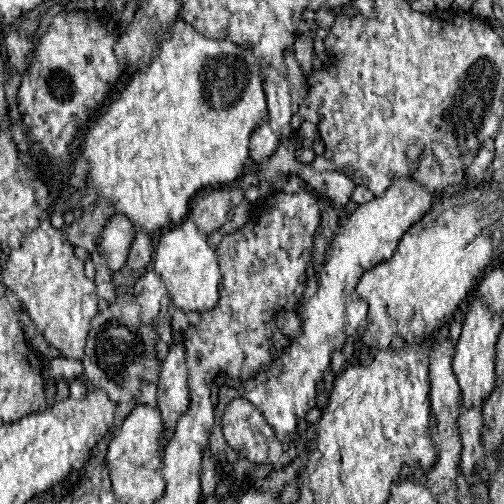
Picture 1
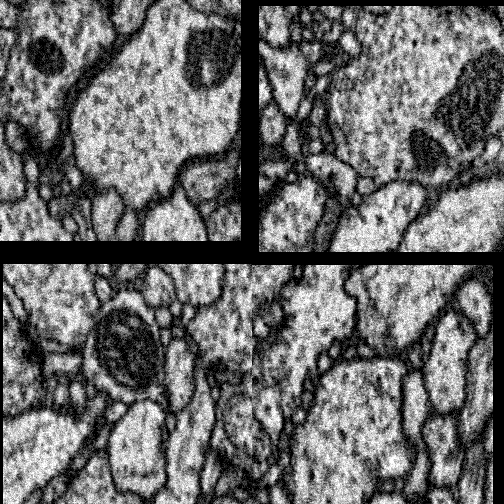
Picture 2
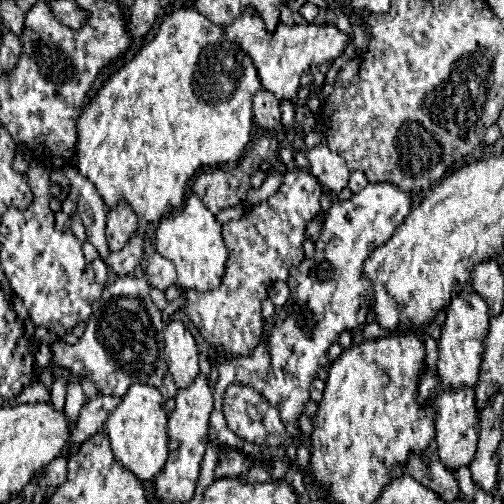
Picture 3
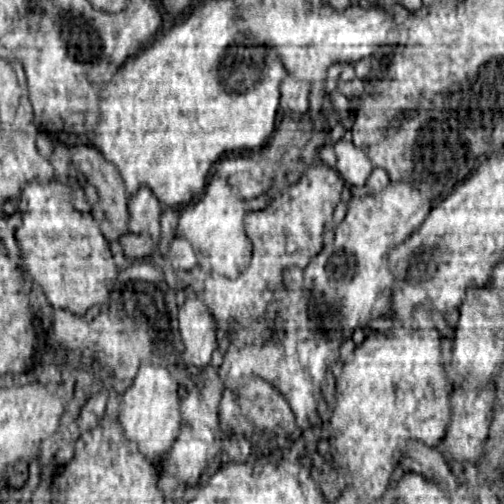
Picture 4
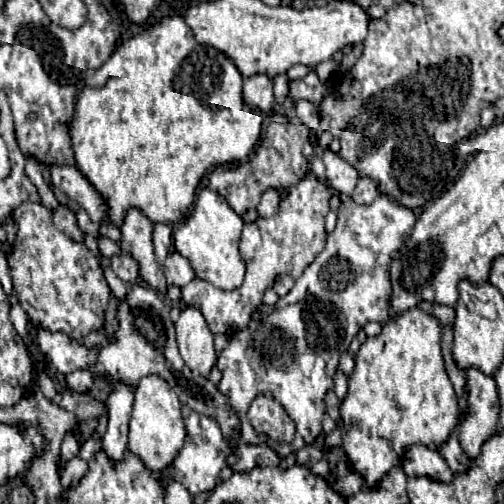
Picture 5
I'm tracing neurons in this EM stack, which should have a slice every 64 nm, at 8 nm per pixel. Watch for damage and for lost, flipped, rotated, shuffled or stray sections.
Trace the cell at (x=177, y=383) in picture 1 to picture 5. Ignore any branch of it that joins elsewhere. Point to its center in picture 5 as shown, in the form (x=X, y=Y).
(x=196, y=344)

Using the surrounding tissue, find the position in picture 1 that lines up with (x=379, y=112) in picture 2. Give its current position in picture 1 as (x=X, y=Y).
(x=372, y=121)

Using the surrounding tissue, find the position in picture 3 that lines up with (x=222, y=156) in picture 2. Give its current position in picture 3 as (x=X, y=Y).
(x=233, y=167)

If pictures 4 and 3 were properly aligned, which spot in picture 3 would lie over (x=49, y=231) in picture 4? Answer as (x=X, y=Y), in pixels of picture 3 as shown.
(x=30, y=253)

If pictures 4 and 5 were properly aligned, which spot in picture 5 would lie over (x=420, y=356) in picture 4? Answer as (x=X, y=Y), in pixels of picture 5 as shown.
(x=418, y=360)

